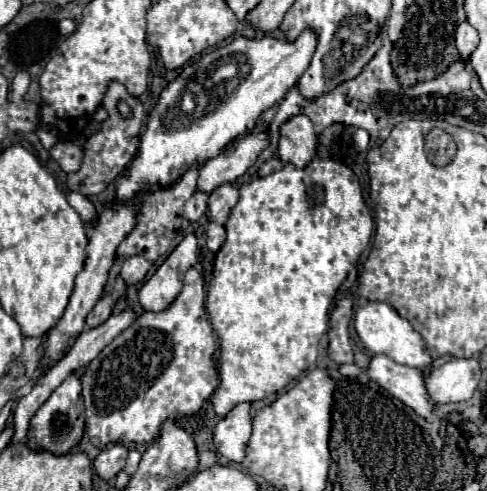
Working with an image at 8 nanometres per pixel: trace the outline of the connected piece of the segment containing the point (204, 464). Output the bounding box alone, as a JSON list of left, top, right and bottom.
[198,450,218,472]

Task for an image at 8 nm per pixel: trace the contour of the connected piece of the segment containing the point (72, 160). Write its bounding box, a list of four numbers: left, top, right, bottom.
[50,140,82,172]

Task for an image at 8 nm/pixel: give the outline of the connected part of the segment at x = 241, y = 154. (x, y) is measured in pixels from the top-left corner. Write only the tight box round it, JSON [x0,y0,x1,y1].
[198,132,268,194]

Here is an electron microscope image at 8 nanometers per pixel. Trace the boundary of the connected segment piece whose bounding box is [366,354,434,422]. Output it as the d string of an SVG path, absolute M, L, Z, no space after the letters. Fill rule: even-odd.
M376 354L376 356L372 356L366 374L372 382L380 384L388 394L392 394L394 398L404 402L416 414L420 414L428 422L434 420L432 402L424 388L422 372L418 372L416 368L398 364L384 354Z

